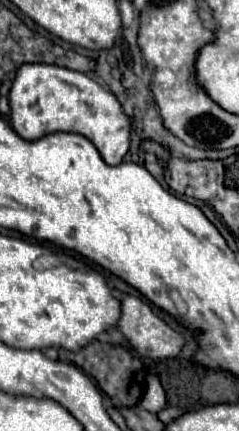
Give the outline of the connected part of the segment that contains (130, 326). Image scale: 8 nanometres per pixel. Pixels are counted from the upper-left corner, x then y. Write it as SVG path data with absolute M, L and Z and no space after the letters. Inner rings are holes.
M124 297L122 299L122 317L118 323L118 331L124 333L124 337L130 341L130 345L136 349L136 353L140 357L146 359L170 359L170 357L178 357L178 353L182 351L186 337L172 329L160 315L156 315L152 311L152 307L138 299L138 297Z

